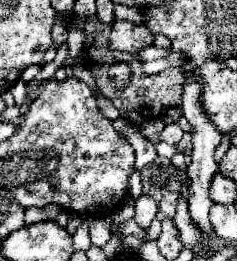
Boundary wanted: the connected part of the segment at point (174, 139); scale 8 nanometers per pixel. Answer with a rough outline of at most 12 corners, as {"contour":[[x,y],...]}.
{"contour":[[168,124],[160,132],[160,140],[178,144],[184,130]]}

